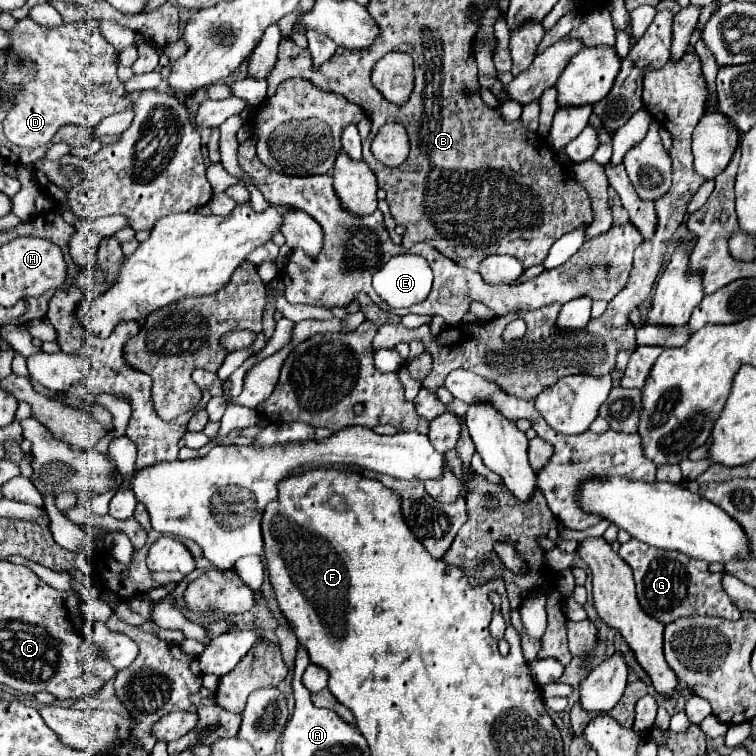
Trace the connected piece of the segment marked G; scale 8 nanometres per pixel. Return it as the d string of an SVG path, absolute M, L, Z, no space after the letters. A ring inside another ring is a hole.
M630 540L620 546L618 552L634 572L636 594L642 610L662 624L670 624L684 616L720 616L738 620L740 610L730 602L720 586L722 574L710 574L706 562L692 560L684 554L670 554L660 548L650 548L638 540Z

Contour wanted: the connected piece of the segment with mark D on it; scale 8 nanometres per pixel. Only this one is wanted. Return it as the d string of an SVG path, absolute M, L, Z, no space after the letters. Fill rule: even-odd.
M30 18L18 20L16 26L12 30L6 30L10 44L8 48L4 48L2 52L6 56L16 54L18 58L30 60L34 64L34 78L24 84L12 98L8 98L6 108L6 120L4 120L4 134L6 138L16 144L16 146L24 146L24 148L38 148L44 146L52 140L52 136L56 134L56 130L64 124L75 124L90 128L98 124L101 120L116 112L124 112L130 106L130 92L124 88L124 84L118 80L116 76L116 58L118 58L118 50L102 36L98 22L76 22L76 24L62 24L60 28L42 28L38 24L34 24ZM94 92L94 104L102 108L102 112L106 110L106 114L100 116L100 110L95 106L90 110L90 96Z

